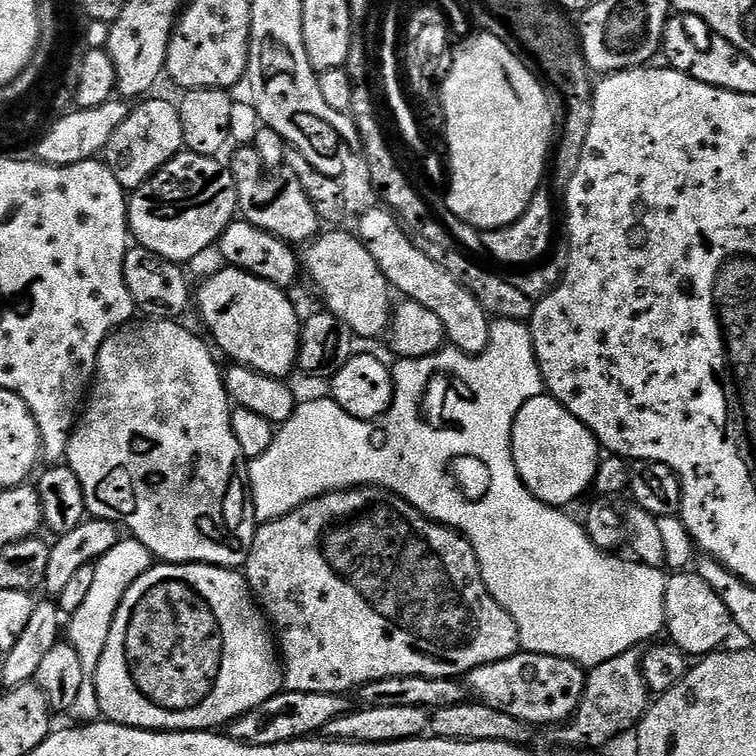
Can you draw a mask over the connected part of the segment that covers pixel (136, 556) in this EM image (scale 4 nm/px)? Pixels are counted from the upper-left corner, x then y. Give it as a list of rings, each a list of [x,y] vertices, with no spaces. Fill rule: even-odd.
[[[122,538],[107,554],[95,561],[94,582],[90,585],[90,594],[86,602],[78,606],[76,612],[71,613],[66,624],[66,634],[69,643],[78,650],[78,654],[84,659],[85,665],[95,666],[102,658],[102,652],[106,650],[106,638],[110,638],[110,625],[114,622],[120,600],[126,594],[126,590],[146,570],[152,567],[154,557],[152,551],[141,540],[135,538]]]

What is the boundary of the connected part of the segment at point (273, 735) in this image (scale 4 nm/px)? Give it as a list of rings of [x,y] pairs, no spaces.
[[[281,690],[260,706],[239,716],[230,725],[230,735],[244,744],[285,744],[311,737],[318,728],[325,729],[334,718],[349,711],[349,697],[334,692],[289,692]]]

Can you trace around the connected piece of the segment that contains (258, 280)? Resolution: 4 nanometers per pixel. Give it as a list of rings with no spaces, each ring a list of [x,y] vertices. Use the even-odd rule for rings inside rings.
[[[224,266],[221,272],[216,272],[204,285],[201,286],[200,292],[198,288],[198,300],[200,296],[200,312],[204,315],[204,324],[212,331],[212,336],[216,339],[215,347],[225,352],[226,355],[232,359],[232,362],[237,362],[239,365],[248,368],[257,368],[260,372],[265,372],[267,376],[278,376],[281,378],[287,377],[287,372],[297,367],[298,357],[300,354],[300,333],[302,331],[302,316],[296,313],[296,308],[292,305],[292,300],[287,296],[285,289],[281,285],[271,281],[265,280],[263,276],[250,274],[246,268],[238,268],[235,266]]]

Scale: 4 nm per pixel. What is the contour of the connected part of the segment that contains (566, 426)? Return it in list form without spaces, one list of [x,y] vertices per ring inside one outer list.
[[[543,392],[530,398],[515,415],[511,446],[520,480],[540,501],[568,506],[595,483],[602,445],[591,429],[564,404]]]

